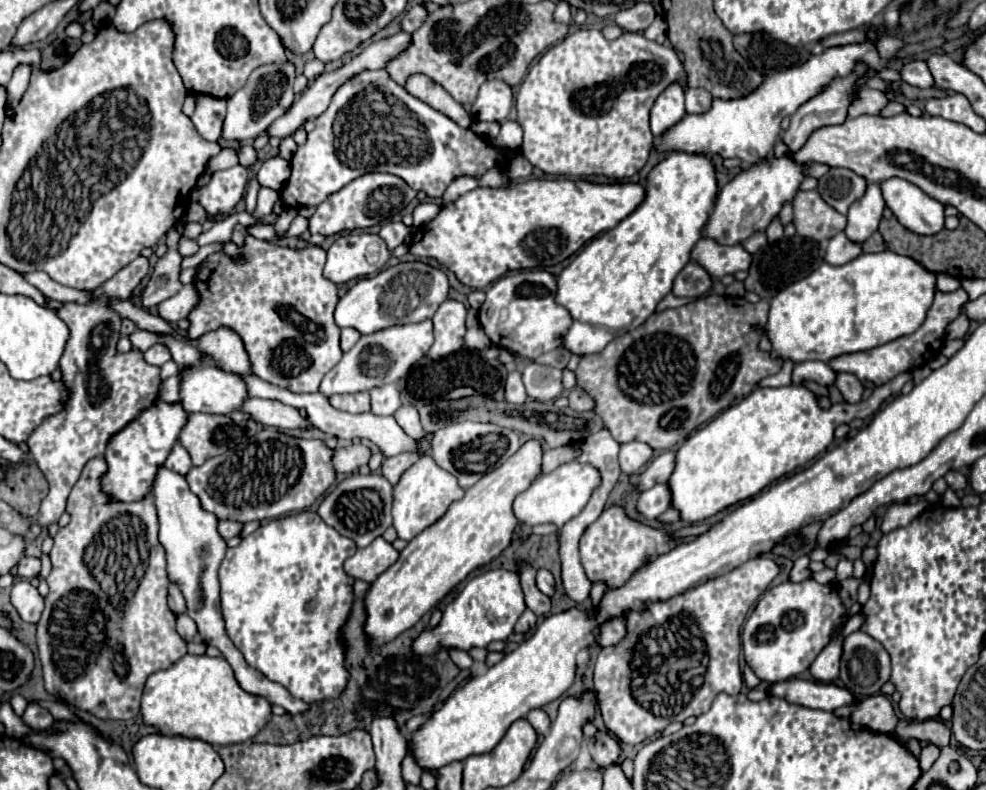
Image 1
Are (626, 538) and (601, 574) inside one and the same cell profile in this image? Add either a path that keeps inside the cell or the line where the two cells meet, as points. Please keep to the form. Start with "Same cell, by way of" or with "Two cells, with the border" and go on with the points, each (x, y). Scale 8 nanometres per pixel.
Same cell, by way of (615, 570)

